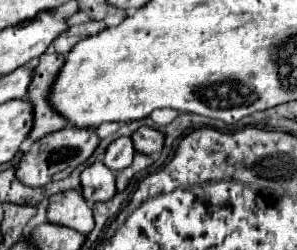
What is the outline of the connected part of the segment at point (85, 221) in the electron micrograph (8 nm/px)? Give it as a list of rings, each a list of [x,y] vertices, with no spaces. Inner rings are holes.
[[[75,190],[49,196],[47,222],[73,228],[81,234],[89,234],[95,226],[91,208],[85,204],[85,198],[81,196],[81,192],[75,192]]]

